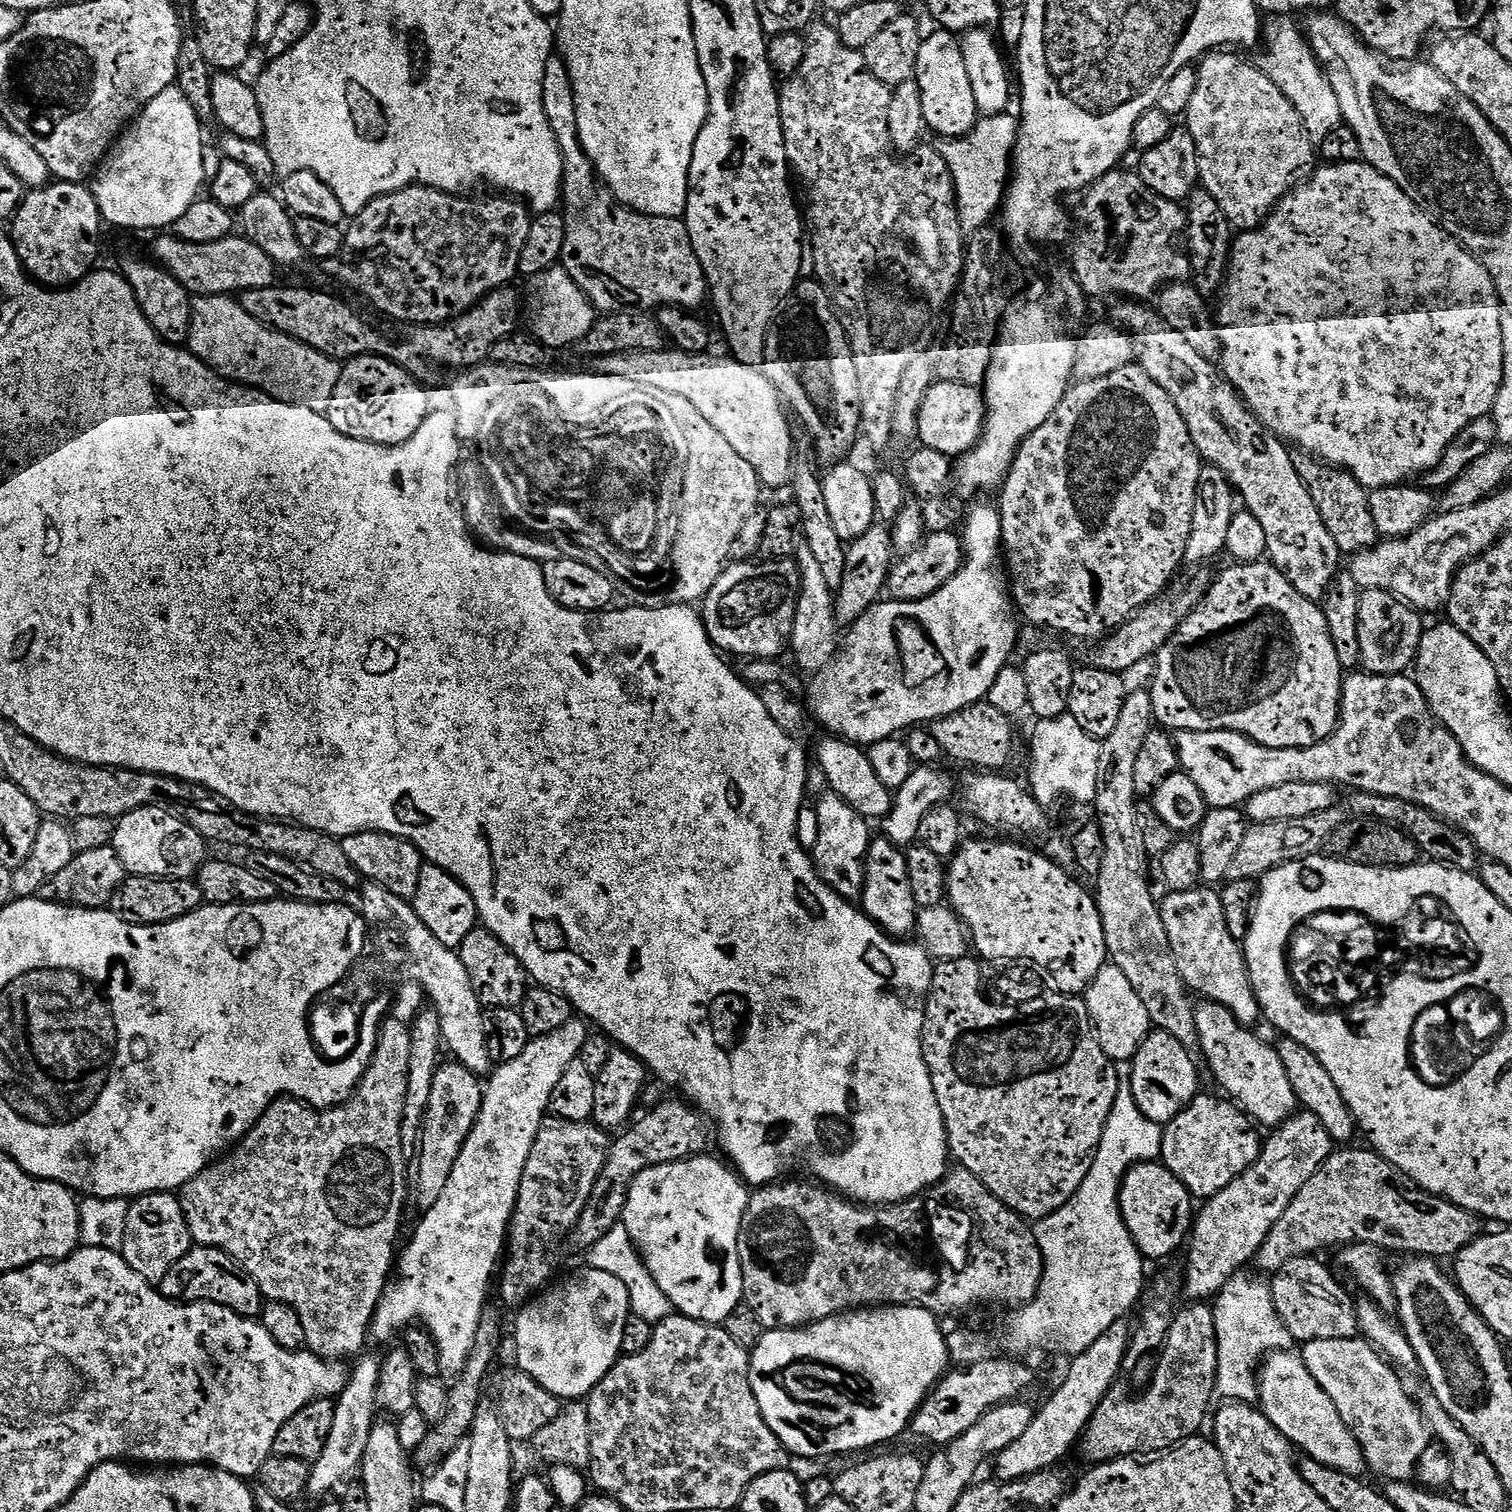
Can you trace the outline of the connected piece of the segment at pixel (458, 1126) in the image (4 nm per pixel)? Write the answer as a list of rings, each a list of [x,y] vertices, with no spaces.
[[[444,1062],[437,1067],[424,1121],[420,1123],[420,1157],[416,1160],[416,1204],[420,1210],[432,1208],[442,1198],[442,1190],[450,1182],[450,1170],[454,1170],[454,1162],[458,1162],[458,1154],[476,1124],[483,1097],[481,1077],[469,1068],[455,1062]]]

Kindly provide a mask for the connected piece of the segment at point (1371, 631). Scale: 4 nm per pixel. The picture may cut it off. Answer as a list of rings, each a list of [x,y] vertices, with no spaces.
[[[1370,589],[1361,591],[1357,612],[1357,634],[1361,665],[1377,676],[1395,676],[1404,662],[1408,668],[1415,665],[1421,648],[1421,638],[1426,631],[1421,613],[1403,602],[1389,590]]]

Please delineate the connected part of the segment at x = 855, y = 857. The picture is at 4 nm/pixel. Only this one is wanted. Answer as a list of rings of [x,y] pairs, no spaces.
[[[831,790],[814,807],[814,843],[810,859],[816,875],[831,891],[852,902],[864,890],[864,858],[868,855],[869,823]]]

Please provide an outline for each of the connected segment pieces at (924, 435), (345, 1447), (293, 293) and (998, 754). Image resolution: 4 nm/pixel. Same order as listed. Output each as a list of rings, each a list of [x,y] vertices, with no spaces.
[[[939,382],[931,389],[925,391],[924,400],[920,403],[916,436],[921,440],[923,447],[929,452],[940,452],[949,458],[959,458],[965,452],[969,452],[980,440],[980,434],[984,431],[984,397],[975,387],[955,382]]]
[[[365,1353],[357,1359],[358,1363],[349,1373],[346,1387],[337,1397],[335,1408],[329,1417],[326,1442],[323,1444],[319,1458],[313,1461],[309,1469],[308,1484],[305,1488],[310,1497],[323,1499],[324,1495],[338,1487],[352,1472],[359,1469],[360,1462],[365,1454],[367,1439],[374,1425],[372,1414],[375,1413],[375,1388],[381,1376],[381,1359]]]
[[[273,286],[271,288],[255,288],[249,292],[243,293],[238,302],[246,310],[246,314],[254,314],[254,319],[262,318],[262,325],[265,322],[274,322],[278,324],[278,332],[288,330],[290,334],[296,334],[298,338],[304,338],[306,342],[312,342],[312,347],[318,346],[318,354],[326,350],[326,356],[336,354],[336,362],[347,362],[348,354],[358,354],[362,356],[362,350],[373,350],[372,342],[382,342],[385,337],[377,330],[371,328],[358,313],[352,308],[347,308],[340,300],[335,300],[332,296],[319,296],[316,292],[307,292],[304,288],[280,288]]]
[[[973,706],[963,708],[960,712],[955,712],[949,716],[935,721],[931,725],[932,736],[936,739],[936,744],[953,760],[956,764],[965,764],[968,770],[1004,770],[1012,760],[1012,724],[1009,717],[1002,716],[998,710],[987,706]]]

